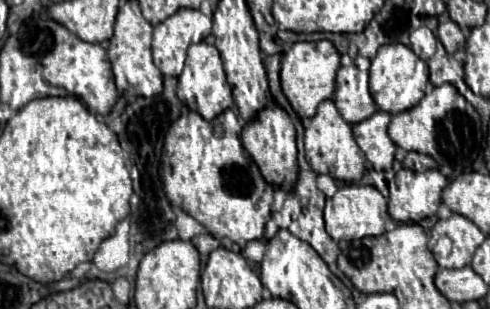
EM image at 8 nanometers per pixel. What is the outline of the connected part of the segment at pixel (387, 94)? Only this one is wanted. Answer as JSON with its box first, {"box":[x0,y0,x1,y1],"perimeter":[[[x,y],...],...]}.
{"box":[370,44,430,114],"perimeter":[[[386,44],[386,46],[380,46],[378,54],[372,58],[370,94],[380,110],[390,112],[390,114],[400,114],[400,112],[416,106],[422,100],[424,90],[428,86],[428,76],[430,76],[428,64],[422,58],[418,58],[408,46]]]}

